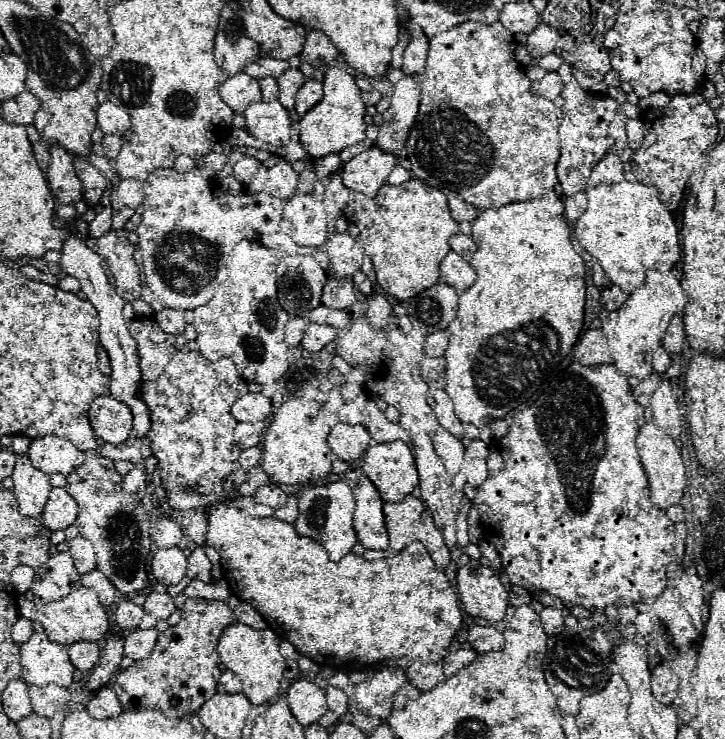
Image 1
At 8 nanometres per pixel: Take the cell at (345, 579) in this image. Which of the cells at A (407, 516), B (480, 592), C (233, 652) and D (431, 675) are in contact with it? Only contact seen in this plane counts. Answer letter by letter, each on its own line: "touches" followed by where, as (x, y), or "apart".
A: touches (426, 551)
B: touches (459, 602)
C: touches (275, 631)
D: touches (426, 661)

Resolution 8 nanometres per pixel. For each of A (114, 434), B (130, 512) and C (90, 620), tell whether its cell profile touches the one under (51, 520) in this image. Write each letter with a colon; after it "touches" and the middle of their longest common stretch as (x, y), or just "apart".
A: apart
B: touches (75, 503)
C: apart

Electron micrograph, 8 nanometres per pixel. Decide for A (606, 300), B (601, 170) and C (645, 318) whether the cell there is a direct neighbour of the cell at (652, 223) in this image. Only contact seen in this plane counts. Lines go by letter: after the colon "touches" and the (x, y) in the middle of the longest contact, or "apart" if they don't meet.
A: touches (620, 288)
B: touches (606, 184)
C: touches (645, 275)

